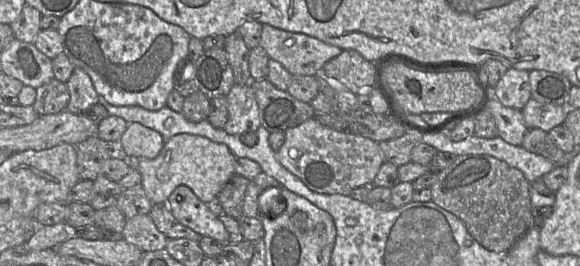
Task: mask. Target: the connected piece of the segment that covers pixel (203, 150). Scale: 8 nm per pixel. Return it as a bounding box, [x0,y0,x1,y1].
[127,134,236,204]

